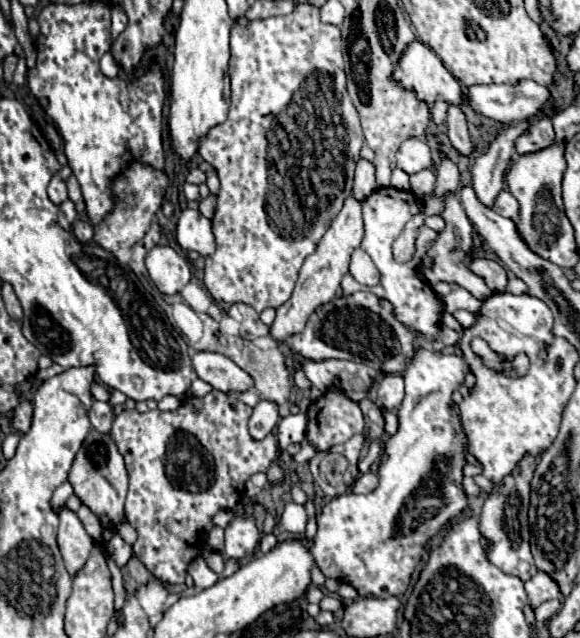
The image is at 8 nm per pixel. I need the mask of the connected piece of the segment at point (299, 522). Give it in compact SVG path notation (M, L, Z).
M289 502L285 505L280 522L273 530L273 534L278 537L283 531L294 534L301 534L305 531L308 515L303 505Z

